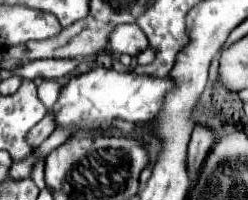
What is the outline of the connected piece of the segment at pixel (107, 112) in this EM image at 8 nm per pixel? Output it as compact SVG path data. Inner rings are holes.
M94 68L86 74L70 78L70 82L62 86L60 96L50 112L58 126L78 126L80 130L100 128L108 132L112 130L114 120L128 120L132 124L150 122L162 108L162 100L170 88L170 78L138 76L132 70L116 72L112 68Z

